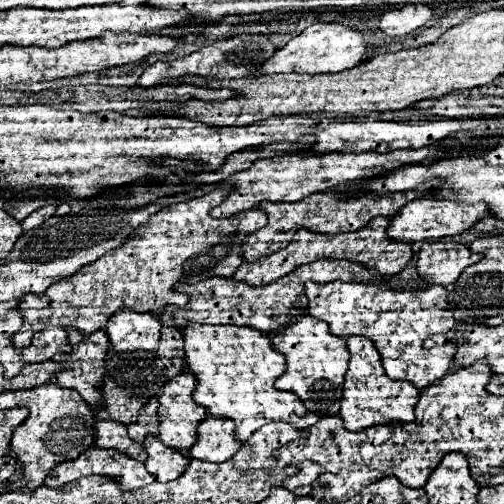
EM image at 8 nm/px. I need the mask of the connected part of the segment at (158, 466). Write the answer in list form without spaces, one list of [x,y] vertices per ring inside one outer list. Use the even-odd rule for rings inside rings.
[[[152,434],[146,436],[144,446],[148,452],[146,470],[150,474],[154,474],[158,482],[176,480],[184,472],[188,458],[180,450],[162,444],[162,440],[158,436],[152,436]]]

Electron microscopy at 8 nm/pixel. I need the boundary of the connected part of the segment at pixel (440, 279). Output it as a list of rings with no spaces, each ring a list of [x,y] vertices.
[[[434,242],[424,244],[418,252],[418,274],[428,284],[448,286],[458,280],[464,268],[482,260],[468,246],[458,242]]]

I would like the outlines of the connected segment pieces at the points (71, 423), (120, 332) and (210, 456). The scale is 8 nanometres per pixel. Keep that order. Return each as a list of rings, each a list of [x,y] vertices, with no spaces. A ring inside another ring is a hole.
[[[44,384],[40,388],[32,388],[28,392],[18,392],[18,406],[26,406],[30,416],[22,426],[14,430],[12,436],[12,456],[20,462],[22,478],[16,486],[36,488],[42,486],[46,476],[64,460],[74,460],[84,452],[84,448],[94,444],[92,428],[92,408],[82,400],[78,392],[56,384]]]
[[[128,308],[116,312],[106,324],[106,334],[116,352],[132,352],[136,348],[156,350],[160,330],[162,324],[158,312],[136,312]]]
[[[206,416],[198,426],[198,442],[190,448],[190,456],[208,462],[224,462],[240,448],[234,434],[234,422],[220,416]]]

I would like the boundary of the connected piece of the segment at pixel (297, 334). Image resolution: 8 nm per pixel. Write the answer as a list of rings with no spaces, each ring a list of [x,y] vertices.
[[[304,316],[296,324],[284,328],[284,332],[276,332],[272,336],[272,344],[276,350],[280,350],[286,356],[286,370],[284,374],[276,380],[278,390],[294,392],[304,406],[322,416],[334,416],[340,410],[340,398],[342,398],[342,382],[344,374],[348,370],[348,348],[346,348],[346,338],[334,336],[328,328],[328,324]]]

